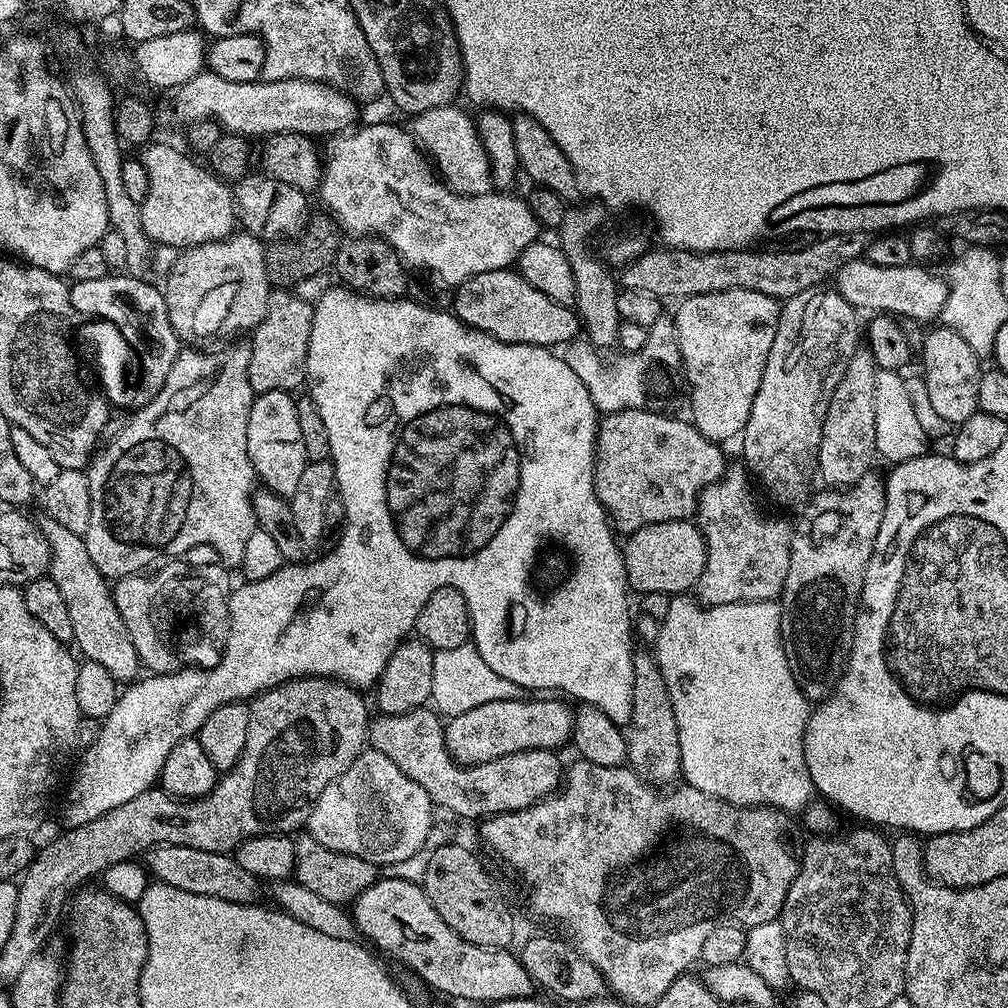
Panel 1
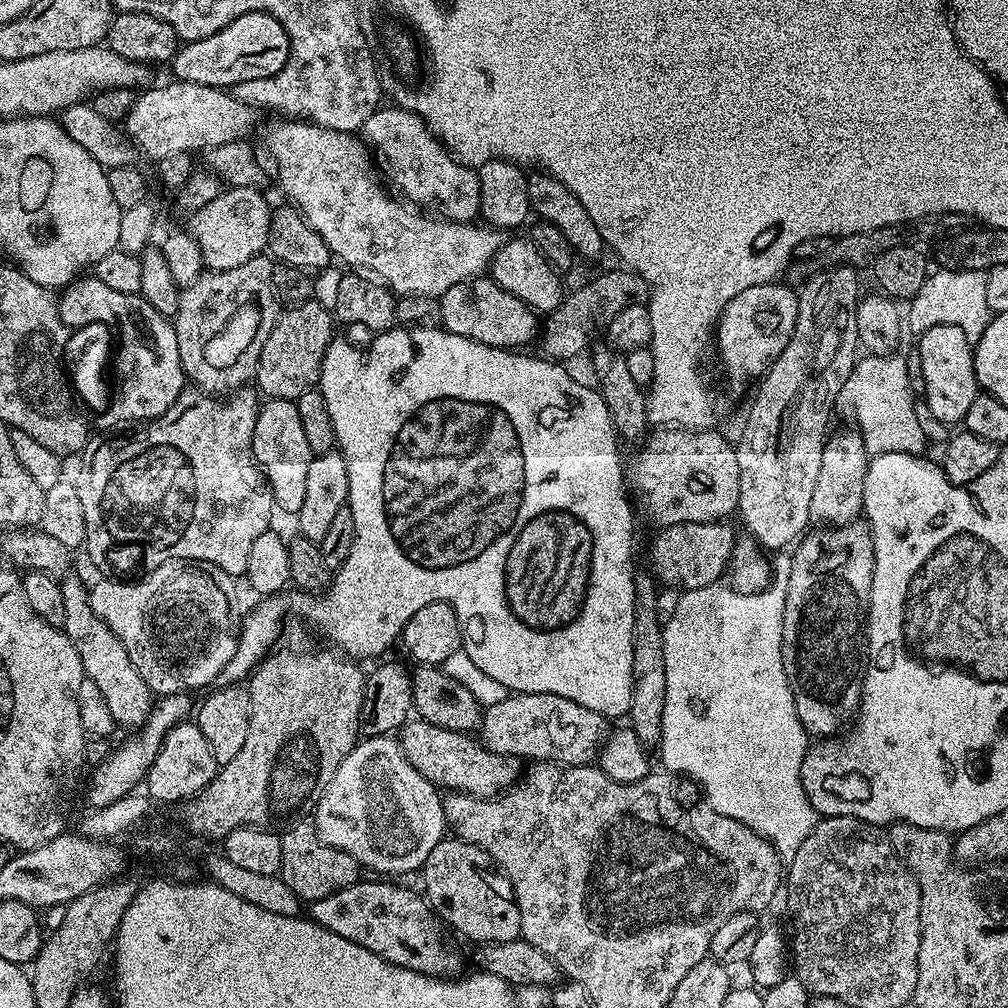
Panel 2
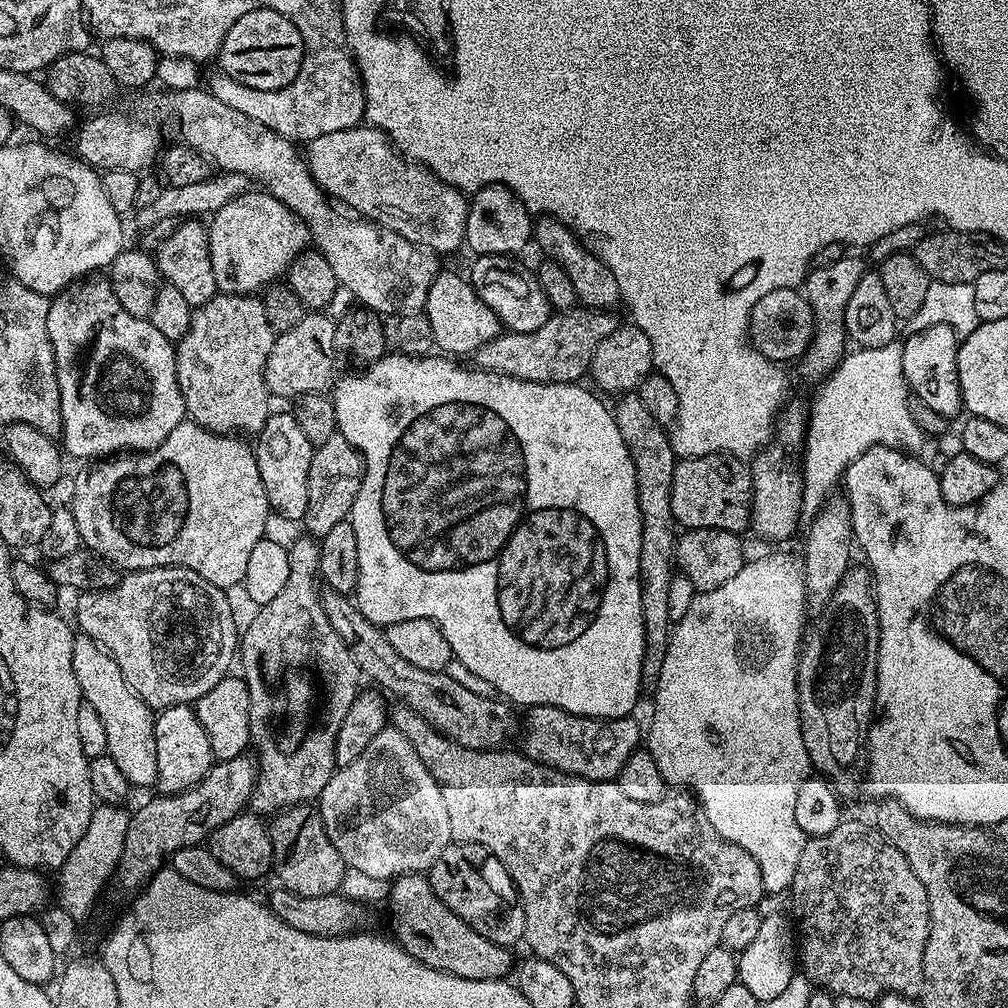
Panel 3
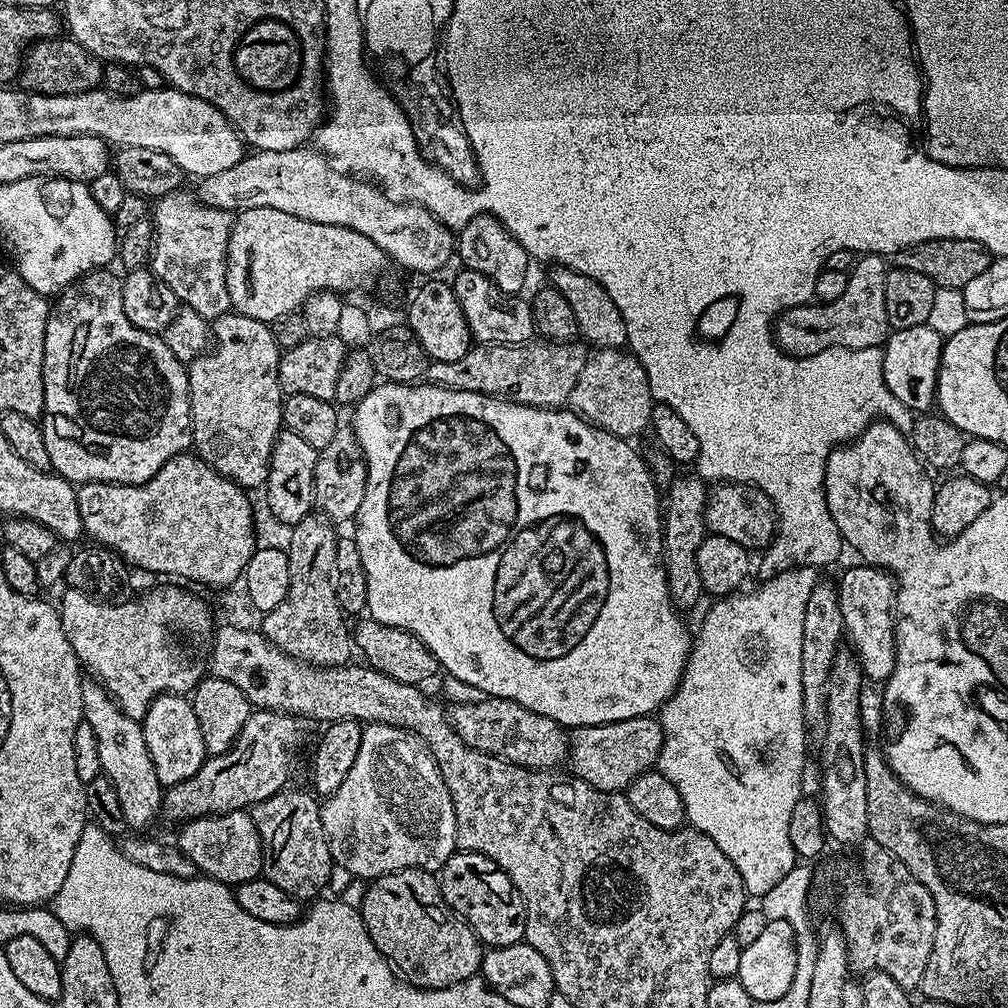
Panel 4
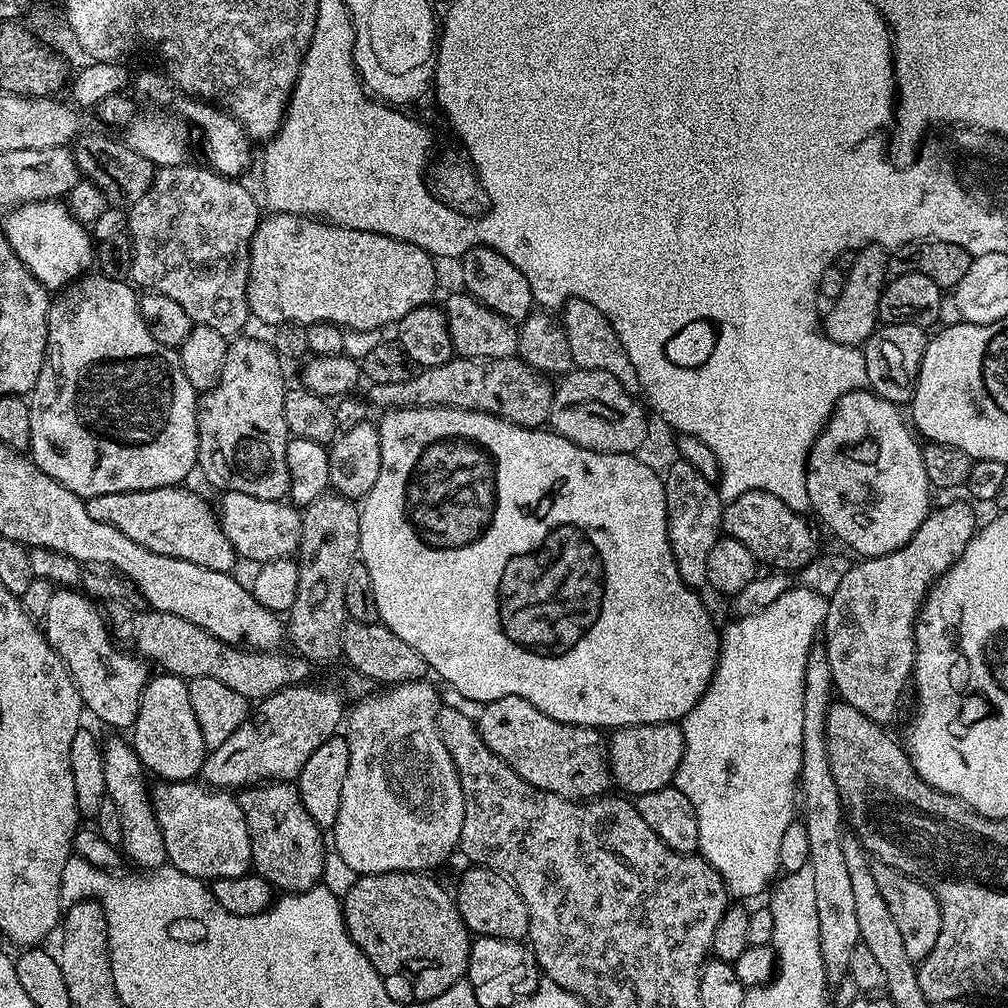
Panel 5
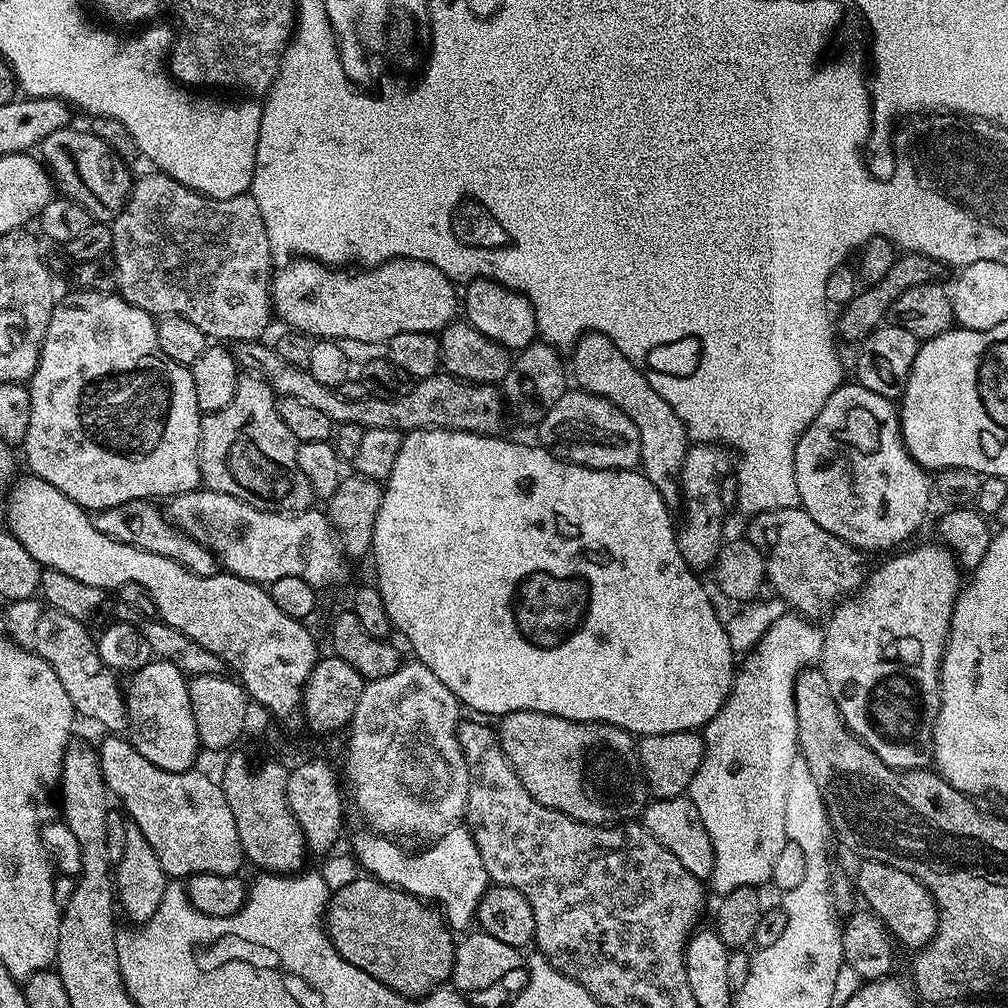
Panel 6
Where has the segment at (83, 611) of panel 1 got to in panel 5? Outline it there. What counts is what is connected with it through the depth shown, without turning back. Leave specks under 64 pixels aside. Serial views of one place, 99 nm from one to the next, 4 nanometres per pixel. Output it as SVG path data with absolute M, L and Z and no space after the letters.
M104 740L104 769L106 770L107 799L114 802L122 822L122 852L130 861L133 860L140 870L155 870L165 867L168 855L166 842L162 838L162 830L158 826L158 818L154 814L154 806L150 795L149 777L131 743L124 740Z

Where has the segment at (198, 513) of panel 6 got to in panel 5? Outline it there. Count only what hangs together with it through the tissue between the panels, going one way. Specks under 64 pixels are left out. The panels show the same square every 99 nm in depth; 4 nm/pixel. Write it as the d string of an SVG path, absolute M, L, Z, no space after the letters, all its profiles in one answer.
M226 492L219 497L218 519L220 529L234 546L237 557L256 560L257 565L271 560L291 557L300 547L301 513L284 500L263 500L250 498L250 494Z

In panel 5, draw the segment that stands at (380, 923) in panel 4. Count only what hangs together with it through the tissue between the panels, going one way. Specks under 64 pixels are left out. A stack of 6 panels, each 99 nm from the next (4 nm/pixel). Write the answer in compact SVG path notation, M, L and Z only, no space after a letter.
M383 872L382 874L374 874L373 876L356 876L353 884L349 886L348 893L343 893L342 907L344 910L344 921L346 922L346 930L350 934L350 938L359 948L366 954L366 958L370 958L370 962L376 967L376 971L385 978L391 976L405 976L412 983L412 992L417 996L420 1002L433 1000L438 998L438 994L442 994L446 990L450 990L450 986L454 986L459 980L465 979L468 971L468 950L470 947L470 933L464 920L460 917L460 912L456 908L456 902L451 891L448 892L436 880L431 880L431 875L423 872Z

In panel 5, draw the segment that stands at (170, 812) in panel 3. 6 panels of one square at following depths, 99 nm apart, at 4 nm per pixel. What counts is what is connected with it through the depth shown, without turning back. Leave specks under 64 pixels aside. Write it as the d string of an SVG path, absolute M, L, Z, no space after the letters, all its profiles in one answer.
M312 683L291 684L259 701L254 720L256 716L260 728L245 722L222 746L211 749L204 757L203 783L216 790L243 790L261 782L295 781L310 754L341 731L346 716L345 697L339 691Z

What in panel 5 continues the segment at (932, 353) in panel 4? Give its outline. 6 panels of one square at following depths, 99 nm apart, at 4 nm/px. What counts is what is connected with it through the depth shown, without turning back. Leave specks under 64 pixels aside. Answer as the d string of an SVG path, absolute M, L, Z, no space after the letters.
M884 324L877 327L871 338L862 345L862 354L866 358L867 387L883 400L889 400L897 406L907 405L916 389L916 379L928 341L925 329L918 326Z

